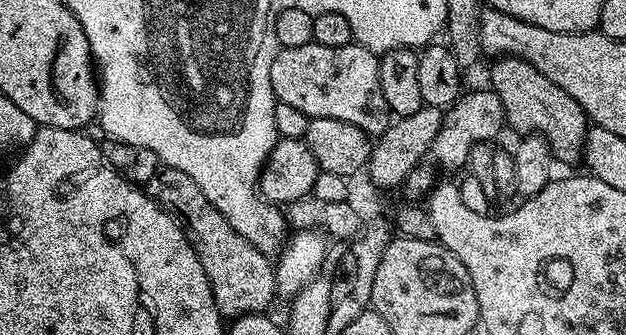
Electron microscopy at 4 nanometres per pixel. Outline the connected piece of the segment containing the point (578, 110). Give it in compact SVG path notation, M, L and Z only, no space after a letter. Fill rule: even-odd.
M498 56L493 59L494 67L490 70L489 89L500 96L500 104L504 104L506 113L505 125L519 130L519 135L537 134L545 138L552 148L555 159L559 163L574 162L583 157L586 144L588 119L582 106L564 92L544 72L532 68L528 60Z

